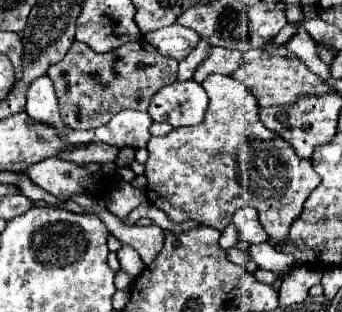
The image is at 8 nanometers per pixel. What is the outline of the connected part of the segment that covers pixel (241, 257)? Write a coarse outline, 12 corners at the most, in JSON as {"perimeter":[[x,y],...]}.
{"perimeter":[[237,247],[227,249],[227,259],[247,265],[251,257]]}

